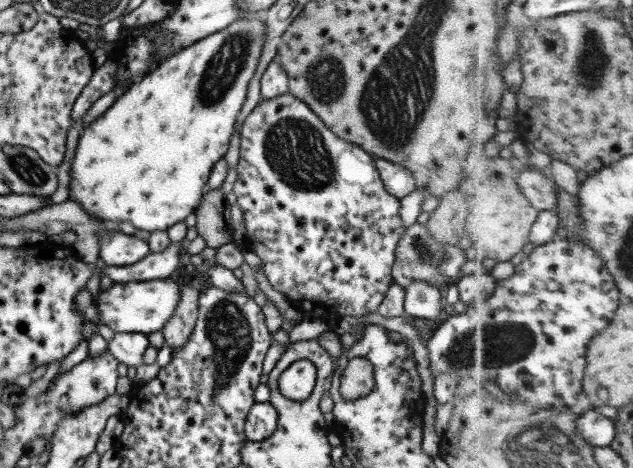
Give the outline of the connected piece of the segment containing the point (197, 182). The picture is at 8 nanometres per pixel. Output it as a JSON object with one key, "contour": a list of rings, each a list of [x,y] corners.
{"contour":[[[238,17],[236,21],[232,21],[230,25],[192,42],[189,46],[174,52],[167,60],[162,61],[147,74],[144,74],[140,80],[129,86],[129,90],[119,95],[119,97],[108,107],[101,115],[98,115],[94,121],[88,126],[80,130],[78,143],[76,143],[76,151],[74,158],[70,163],[68,181],[68,197],[74,201],[83,211],[84,214],[97,218],[102,222],[113,225],[116,222],[128,222],[135,227],[139,233],[145,235],[152,231],[166,231],[168,227],[172,227],[175,223],[182,222],[190,213],[198,207],[202,195],[205,193],[206,181],[209,177],[210,170],[213,165],[225,155],[230,135],[234,129],[234,121],[239,113],[243,102],[245,101],[246,88],[248,81],[252,77],[264,41],[266,25],[264,22],[244,17]]]}

